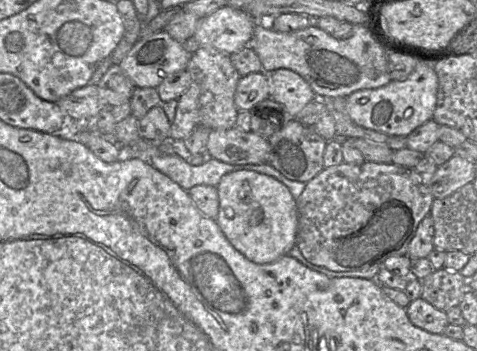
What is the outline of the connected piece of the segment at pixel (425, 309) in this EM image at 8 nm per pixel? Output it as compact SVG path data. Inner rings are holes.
M422 298L411 301L406 308L406 313L414 326L429 333L443 334L448 325L447 314Z

